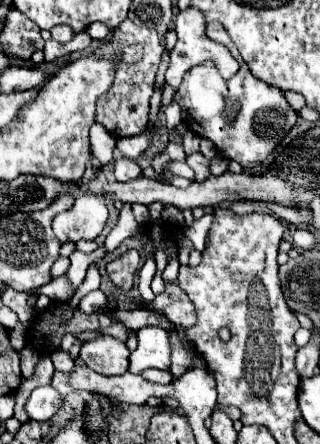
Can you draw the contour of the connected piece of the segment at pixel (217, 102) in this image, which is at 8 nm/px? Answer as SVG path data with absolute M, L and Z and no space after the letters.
M218 22L208 24L206 32L212 40L224 44L230 50L230 54L234 54L234 58L240 62L240 70L226 80L220 76L216 64L212 64L212 60L206 60L204 64L194 66L184 76L174 100L178 100L182 108L182 120L194 134L210 138L224 156L236 160L246 170L252 170L254 166L260 166L274 152L280 140L296 124L298 116L278 88L268 86L266 82L256 80L252 76L248 64L242 60L230 36Z

